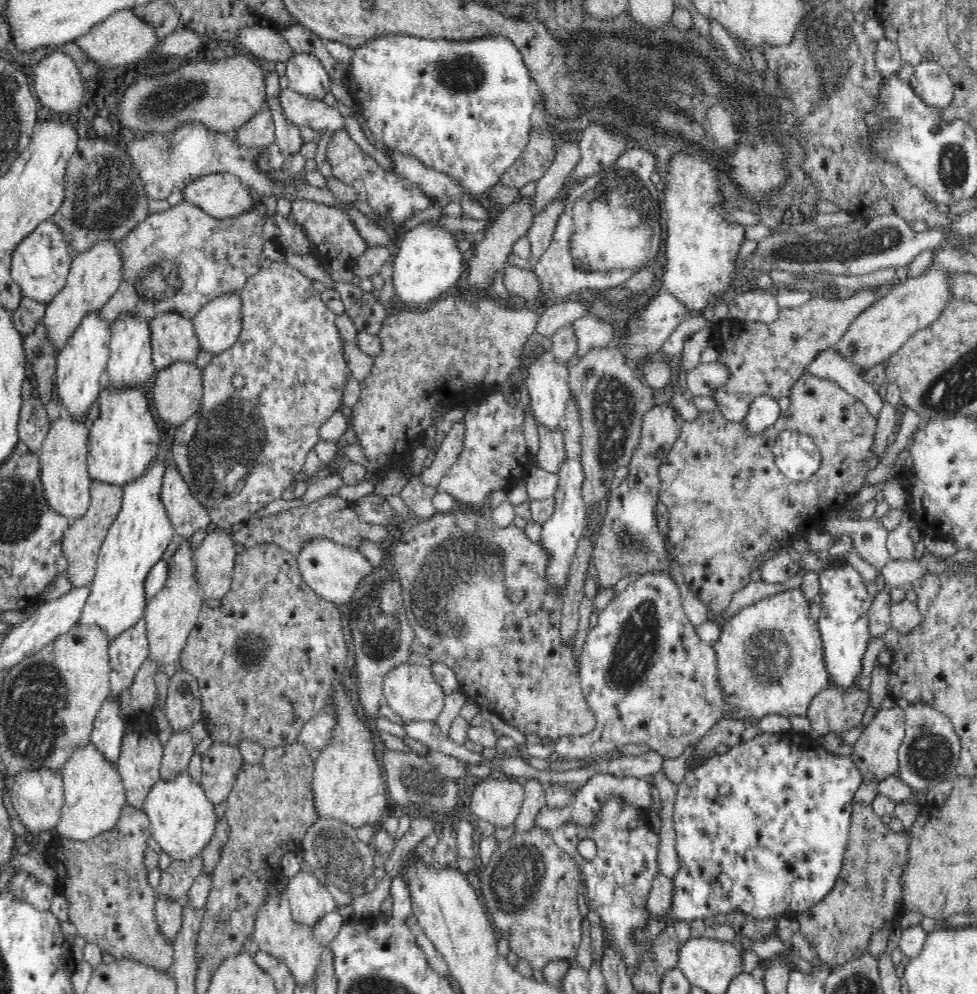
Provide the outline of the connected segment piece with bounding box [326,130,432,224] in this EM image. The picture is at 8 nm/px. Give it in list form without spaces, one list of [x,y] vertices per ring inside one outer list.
[[[346,130],[334,132],[327,146],[326,160],[330,163],[332,176],[354,188],[358,202],[365,203],[367,208],[379,214],[380,218],[391,218],[393,224],[402,224],[414,212],[420,212],[432,206],[431,198],[411,180],[405,179],[395,171],[386,171],[378,165],[376,159],[363,152]]]

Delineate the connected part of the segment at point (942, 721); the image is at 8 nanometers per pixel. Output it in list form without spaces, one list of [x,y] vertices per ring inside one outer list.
[[[920,701],[910,702],[905,714],[905,737],[898,749],[898,766],[895,774],[909,786],[918,790],[921,796],[938,786],[944,780],[952,781],[957,774],[960,760],[960,739],[955,733],[949,717],[931,705],[921,705]]]

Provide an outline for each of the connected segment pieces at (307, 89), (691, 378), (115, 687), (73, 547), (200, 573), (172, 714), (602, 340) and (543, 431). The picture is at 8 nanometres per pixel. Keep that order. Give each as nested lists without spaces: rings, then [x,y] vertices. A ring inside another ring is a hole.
[[[294,54],[286,63],[289,87],[308,98],[322,100],[330,91],[330,77],[314,54]]]
[[[715,362],[701,363],[686,373],[686,389],[694,396],[708,396],[714,394],[714,388],[720,388],[725,382],[728,370]]]
[[[144,615],[109,642],[110,692],[121,695],[136,678],[140,666],[148,658],[148,629]]]
[[[92,479],[89,488],[90,506],[80,518],[73,519],[69,528],[64,532],[63,551],[66,557],[66,573],[74,587],[84,586],[94,578],[97,569],[98,552],[104,542],[108,528],[112,526],[118,511],[121,509],[123,488],[116,483],[102,482]]]
[[[211,528],[202,543],[194,549],[195,574],[199,579],[199,585],[203,600],[222,598],[230,590],[232,574],[236,560],[235,541],[229,530],[220,531]]]
[[[180,665],[177,669],[178,672],[169,678],[167,698],[164,700],[166,716],[172,730],[189,730],[194,723],[203,721],[200,689],[192,674]]]
[[[586,314],[572,322],[576,337],[576,354],[583,357],[589,350],[612,346],[612,325],[601,319],[598,320],[593,314]]]
[[[538,423],[540,443],[536,457],[536,466],[550,473],[558,473],[567,453],[565,452],[564,426],[551,430]]]

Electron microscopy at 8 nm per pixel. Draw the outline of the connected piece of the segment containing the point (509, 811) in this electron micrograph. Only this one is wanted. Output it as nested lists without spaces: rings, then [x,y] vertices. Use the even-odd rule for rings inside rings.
[[[498,775],[479,780],[471,798],[471,809],[478,820],[487,820],[496,828],[513,824],[524,800],[524,785],[513,777]]]

